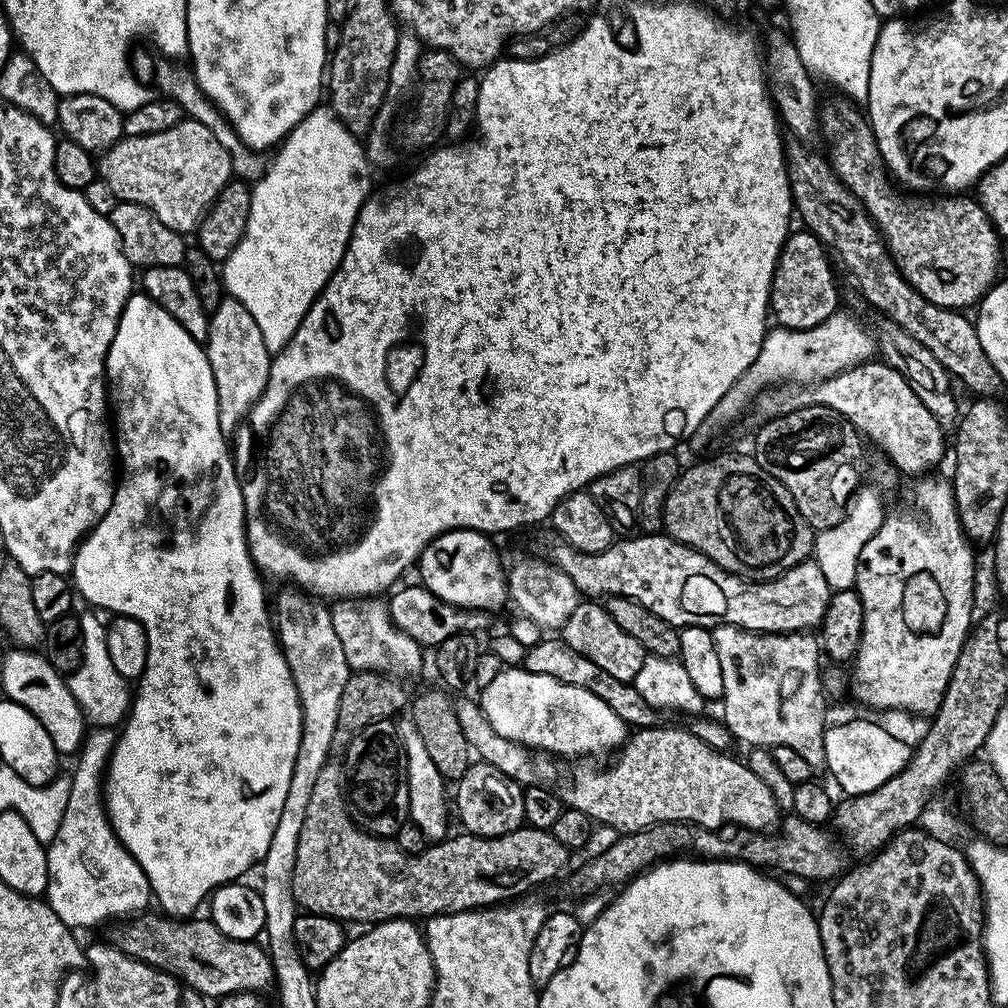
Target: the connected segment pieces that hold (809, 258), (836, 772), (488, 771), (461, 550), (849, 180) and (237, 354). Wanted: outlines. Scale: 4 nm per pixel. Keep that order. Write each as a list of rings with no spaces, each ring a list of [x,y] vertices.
[[[789,231],[780,251],[768,302],[771,315],[779,327],[806,330],[826,322],[826,318],[837,312],[841,307],[840,292],[836,289],[836,276],[832,273],[833,261],[829,249],[814,233],[796,231]]]
[[[848,720],[824,729],[824,768],[836,779],[845,797],[878,790],[882,782],[894,778],[908,764],[907,748],[892,732],[872,720]]]
[[[473,762],[454,784],[454,816],[460,819],[465,833],[474,836],[501,836],[524,824],[524,788],[506,778],[502,770],[483,762]]]
[[[455,528],[453,532],[441,532],[424,547],[418,566],[422,570],[423,587],[438,598],[456,604],[460,608],[493,610],[509,603],[506,564],[500,561],[496,548],[485,533],[474,528]]]
[[[825,107],[820,114],[820,135],[823,143],[828,143],[826,159],[832,165],[836,177],[850,189],[864,204],[872,216],[872,221],[880,230],[881,237],[888,246],[888,253],[896,269],[934,306],[953,310],[968,310],[979,305],[981,298],[991,290],[1000,272],[1000,243],[1002,237],[990,222],[986,210],[968,194],[944,194],[941,200],[932,200],[929,204],[907,204],[896,193],[897,185],[885,167],[882,154],[876,145],[876,136],[867,123],[851,124],[836,108]]]
[[[229,296],[223,299],[209,315],[204,349],[218,393],[218,422],[224,433],[232,434],[245,423],[253,405],[264,393],[272,354],[266,350],[259,327],[246,306]]]

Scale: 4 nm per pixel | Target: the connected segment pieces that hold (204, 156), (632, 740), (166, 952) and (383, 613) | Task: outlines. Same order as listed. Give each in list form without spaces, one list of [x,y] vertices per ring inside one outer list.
[[[185,118],[178,122],[178,126],[162,130],[162,134],[125,136],[99,157],[98,176],[106,182],[106,186],[110,186],[110,190],[114,190],[117,201],[146,206],[146,210],[154,213],[162,226],[170,226],[170,230],[189,234],[199,229],[201,220],[216,203],[220,191],[233,179],[234,173],[232,156],[222,146],[222,142],[218,142],[218,138],[214,138],[214,134],[202,122]]]
[[[651,725],[637,729],[621,745],[618,758],[608,771],[596,768],[590,758],[579,759],[576,769],[561,782],[558,795],[567,807],[581,810],[593,823],[602,823],[615,833],[628,835],[656,824],[689,823],[706,829],[733,824],[752,831],[769,831],[780,818],[780,807],[770,788],[745,761],[714,750],[687,727]]]
[[[140,914],[127,922],[117,923],[116,929],[110,936],[111,944],[118,950],[122,950],[127,956],[133,956],[135,960],[143,960],[151,964],[157,970],[163,970],[176,977],[177,981],[183,982],[187,987],[199,992],[205,998],[219,998],[222,996],[233,996],[235,992],[263,993],[263,988],[271,989],[274,984],[274,973],[272,970],[272,959],[268,957],[263,947],[253,941],[235,941],[218,930],[218,926],[212,924],[208,918],[196,920],[197,918],[172,919],[163,914],[148,916]]]
[[[353,598],[333,603],[332,625],[342,642],[346,662],[352,672],[383,672],[393,678],[416,676],[424,664],[425,649],[410,634],[402,634],[388,613],[388,605],[380,598]]]

